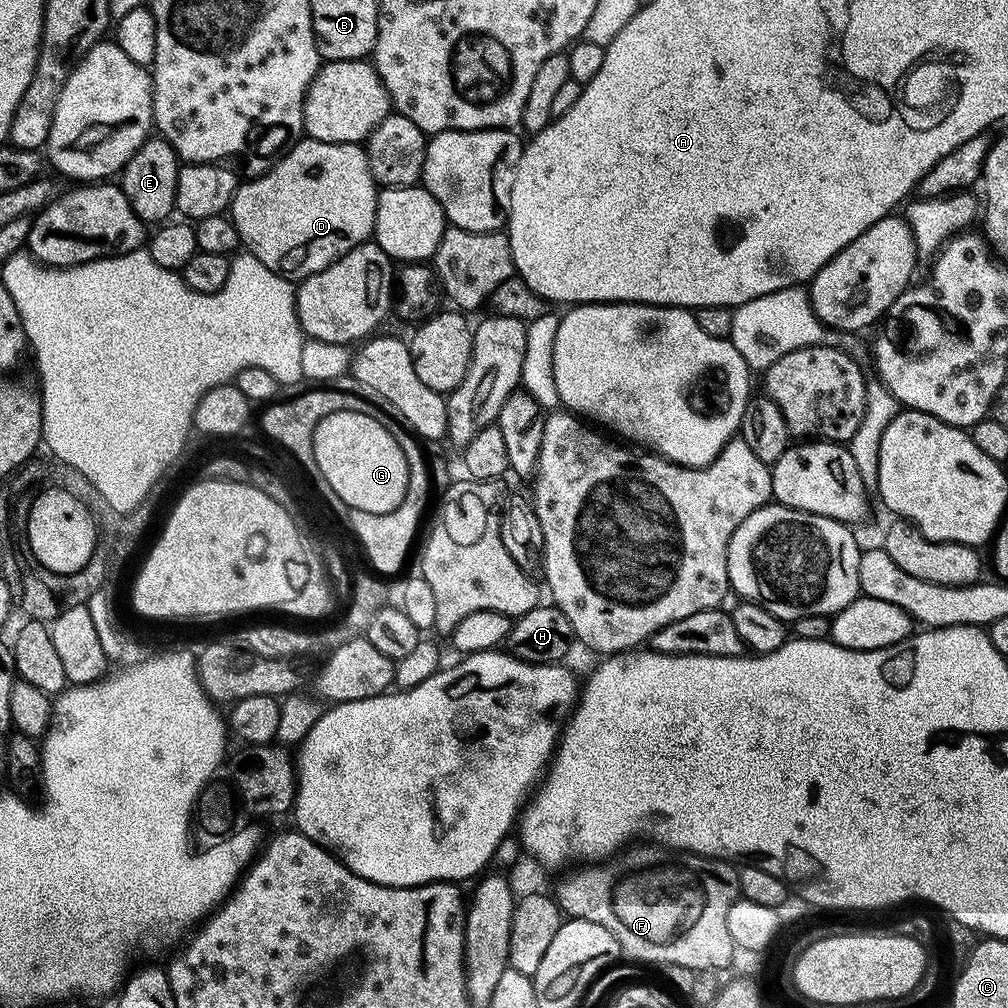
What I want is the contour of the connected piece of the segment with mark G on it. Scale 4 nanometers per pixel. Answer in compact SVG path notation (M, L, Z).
M357 412L324 416L312 435L312 457L348 510L386 514L399 506L408 489L406 458L394 442L394 434L374 416Z

